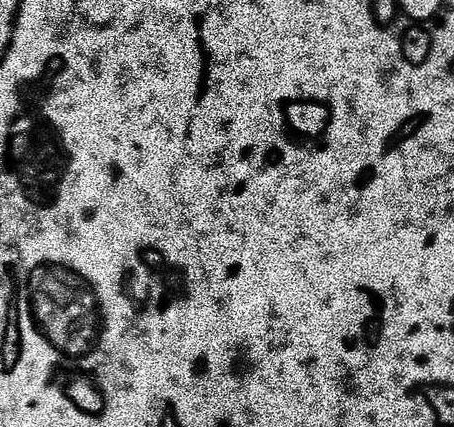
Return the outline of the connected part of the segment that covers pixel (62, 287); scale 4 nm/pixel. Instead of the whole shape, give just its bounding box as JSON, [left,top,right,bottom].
[18,260,106,384]

